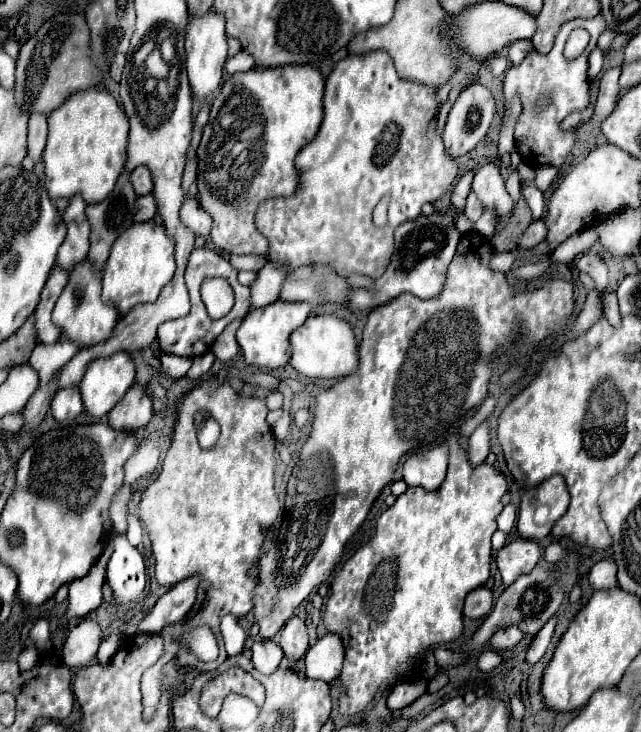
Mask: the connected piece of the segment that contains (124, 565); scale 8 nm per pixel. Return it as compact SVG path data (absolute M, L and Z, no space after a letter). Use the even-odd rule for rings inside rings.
M115 536L115 552L107 568L107 584L111 586L119 604L135 602L147 582L143 554L129 544L125 536Z

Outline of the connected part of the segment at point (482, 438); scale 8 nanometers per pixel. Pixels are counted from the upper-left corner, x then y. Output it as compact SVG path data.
M481 422L475 428L475 432L471 434L467 454L469 454L471 466L479 466L487 460L487 454L489 454L489 426L487 426L487 422Z

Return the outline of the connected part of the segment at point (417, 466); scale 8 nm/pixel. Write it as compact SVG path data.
M447 442L427 450L425 454L413 454L403 464L403 480L407 486L421 486L427 490L439 488L447 472Z

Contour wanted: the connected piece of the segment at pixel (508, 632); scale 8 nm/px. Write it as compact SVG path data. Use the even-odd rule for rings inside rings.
M507 626L503 630L499 630L493 638L491 638L491 648L493 650L513 650L521 640L525 638L525 634L515 628L515 626Z

